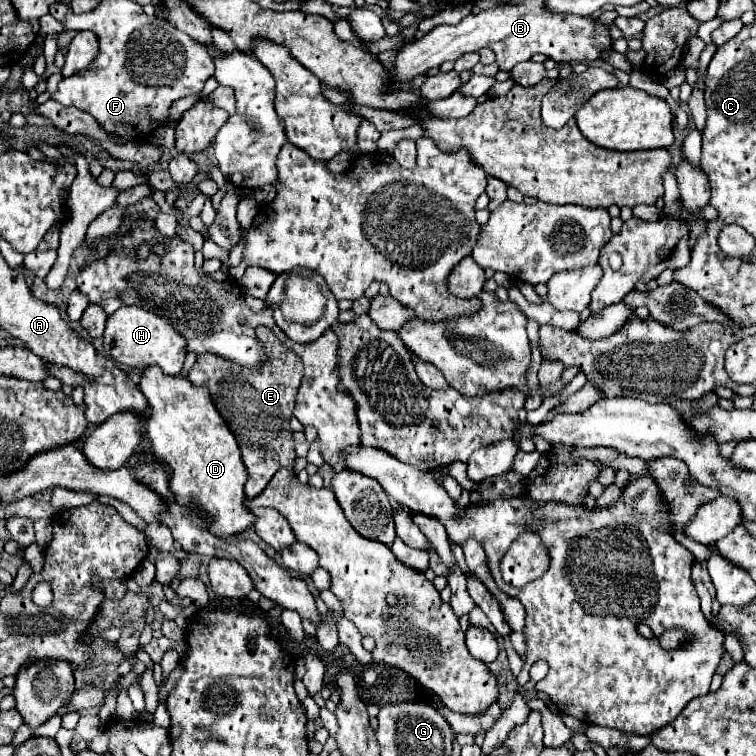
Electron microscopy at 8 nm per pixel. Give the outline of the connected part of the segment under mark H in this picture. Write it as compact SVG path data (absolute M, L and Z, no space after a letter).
M120 307L106 321L104 349L118 363L128 367L146 367L156 363L164 375L180 375L186 359L186 339L170 325L168 319L142 307Z

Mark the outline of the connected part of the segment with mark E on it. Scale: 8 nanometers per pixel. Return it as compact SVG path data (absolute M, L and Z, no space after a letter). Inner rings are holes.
M257 327L256 335L266 351L266 360L262 366L242 369L232 361L226 361L212 353L202 353L188 373L192 385L202 385L210 389L220 415L228 423L230 431L236 435L242 451L242 461L248 469L248 483L244 489L248 499L260 495L280 467L294 469L296 453L288 423L304 373L300 357L286 349L268 327Z

